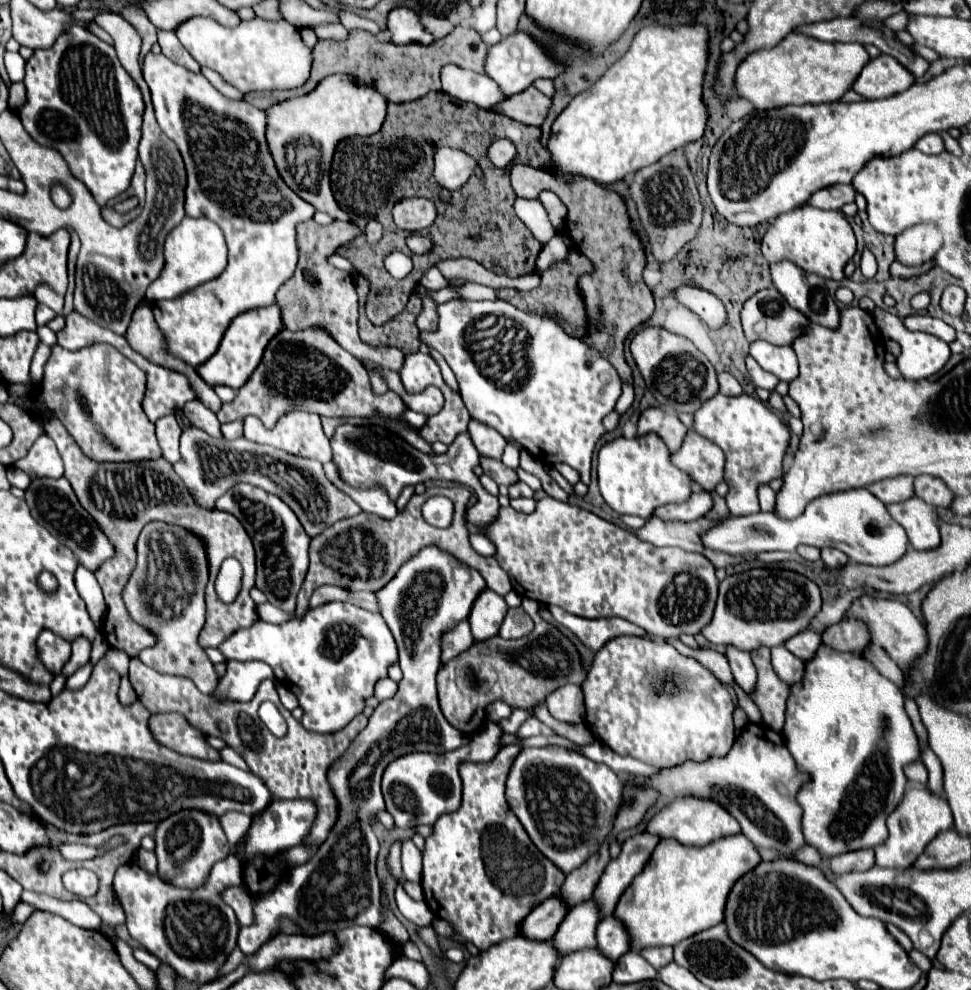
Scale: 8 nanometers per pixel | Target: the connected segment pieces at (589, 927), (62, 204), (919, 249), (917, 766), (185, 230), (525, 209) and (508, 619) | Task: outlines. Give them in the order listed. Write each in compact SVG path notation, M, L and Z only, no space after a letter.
M593 900L571 908L551 938L553 948L559 956L567 956L585 948L593 948L593 932L599 924L599 912Z
M54 184L53 188L51 188L51 198L54 204L61 209L67 209L72 202L71 195L64 186L59 184Z
M917 224L895 238L895 260L907 266L931 262L943 244L943 236L935 224Z
M915 762L911 766L905 768L907 772L907 778L911 782L917 782L917 784L927 784L927 768L923 766L923 762Z
M185 218L165 238L165 266L159 278L147 288L147 300L179 298L203 282L215 280L227 266L227 246L223 232L207 218Z
M517 198L515 200L515 212L523 220L523 224L533 232L533 236L541 242L547 244L551 240L551 222L547 218L547 212L539 200L525 200Z
M519 606L519 608L509 608L509 612L501 624L499 636L501 638L523 638L531 630L533 630L533 620L529 620L527 612Z

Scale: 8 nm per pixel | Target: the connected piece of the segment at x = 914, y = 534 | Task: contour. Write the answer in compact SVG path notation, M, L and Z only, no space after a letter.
M905 500L887 506L891 516L905 528L915 550L931 550L939 546L939 514L925 500Z

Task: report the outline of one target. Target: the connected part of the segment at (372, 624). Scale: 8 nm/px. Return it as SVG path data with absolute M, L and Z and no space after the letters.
M329 602L319 608L311 608L301 620L293 618L277 626L257 620L253 626L235 632L229 640L225 640L219 646L219 650L227 660L267 662L273 668L275 678L297 696L299 706L305 710L301 724L307 730L319 734L337 732L343 726L347 726L357 714L361 714L365 708L363 700L367 696L373 696L375 682L387 676L389 664L397 662L397 646L383 616L377 612L357 608L349 602Z

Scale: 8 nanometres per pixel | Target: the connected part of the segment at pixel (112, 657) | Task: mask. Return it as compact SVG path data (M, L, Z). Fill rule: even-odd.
M109 648L107 654L105 654L103 658L107 661L107 664L113 668L113 670L119 672L119 676L125 676L127 666L129 666L129 656L127 656L127 654Z

